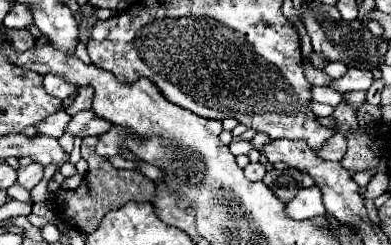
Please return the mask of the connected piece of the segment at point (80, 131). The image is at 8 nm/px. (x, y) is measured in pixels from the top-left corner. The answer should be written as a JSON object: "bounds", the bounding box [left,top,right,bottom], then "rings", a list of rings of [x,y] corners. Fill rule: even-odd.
{"bounds":[65,111,113,135],"rings":[[[79,111],[67,125],[65,131],[69,131],[71,135],[103,135],[105,131],[109,131],[113,123],[105,121],[105,119],[97,119],[97,115],[93,115],[93,111]]]}

